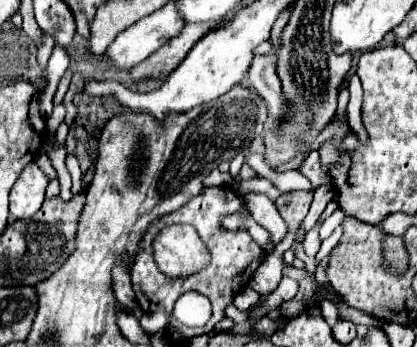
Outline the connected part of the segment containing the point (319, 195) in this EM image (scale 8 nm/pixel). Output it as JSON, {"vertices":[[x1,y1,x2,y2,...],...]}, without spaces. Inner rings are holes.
{"vertices":[[323,184,314,190,313,201,309,212,301,222,301,227,304,228,305,232,308,232,316,225,322,212,334,196,335,191,331,185]]}

